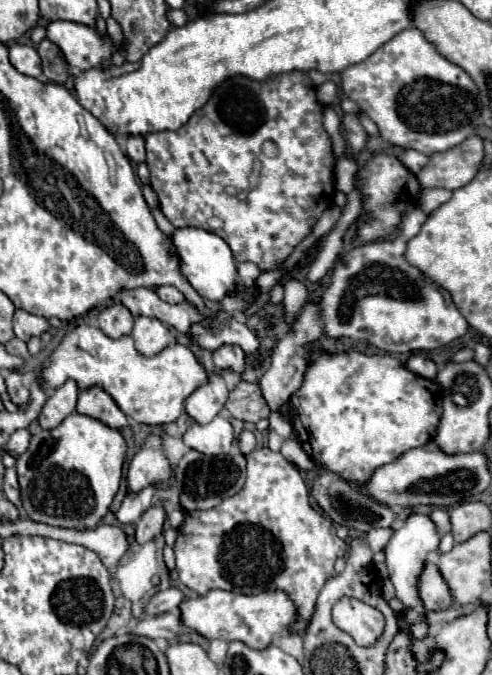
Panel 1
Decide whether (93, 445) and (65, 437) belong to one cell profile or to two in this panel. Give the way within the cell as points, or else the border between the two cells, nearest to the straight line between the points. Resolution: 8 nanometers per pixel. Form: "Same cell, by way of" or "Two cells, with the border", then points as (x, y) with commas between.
Same cell, by way of (80, 453)

